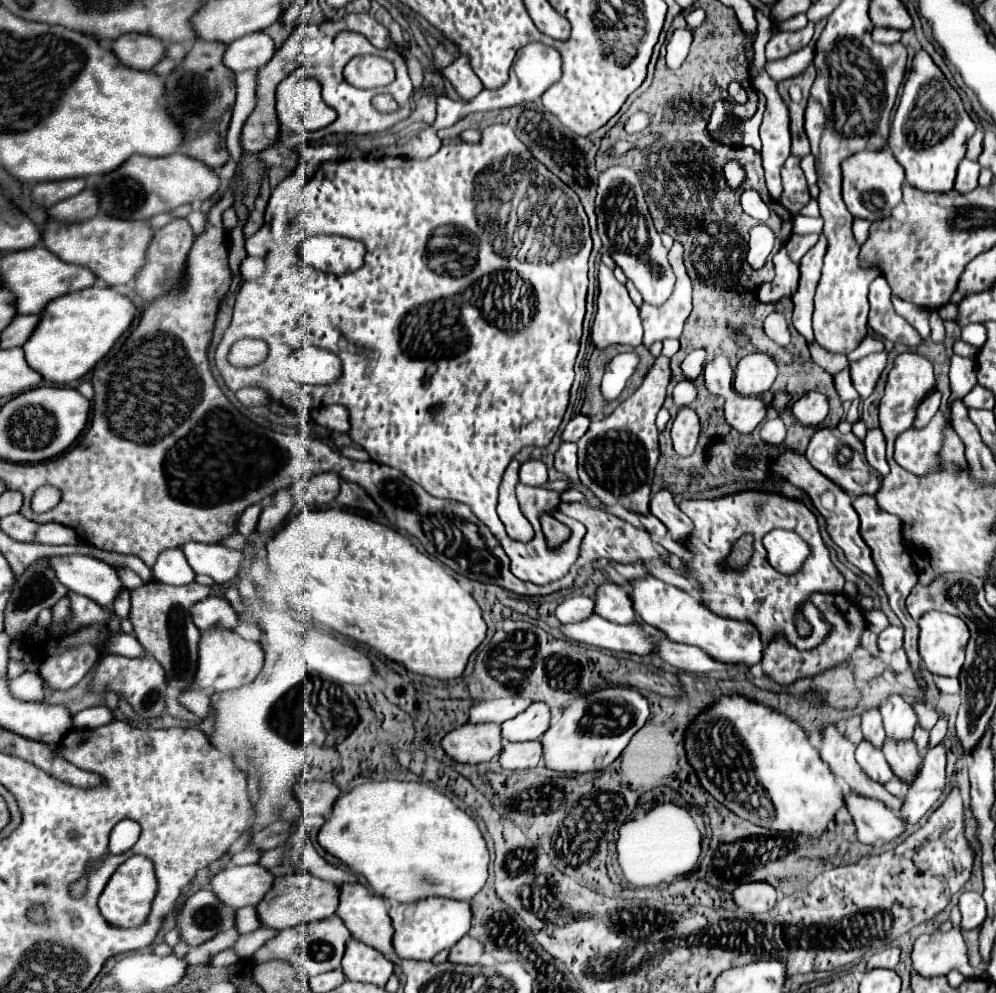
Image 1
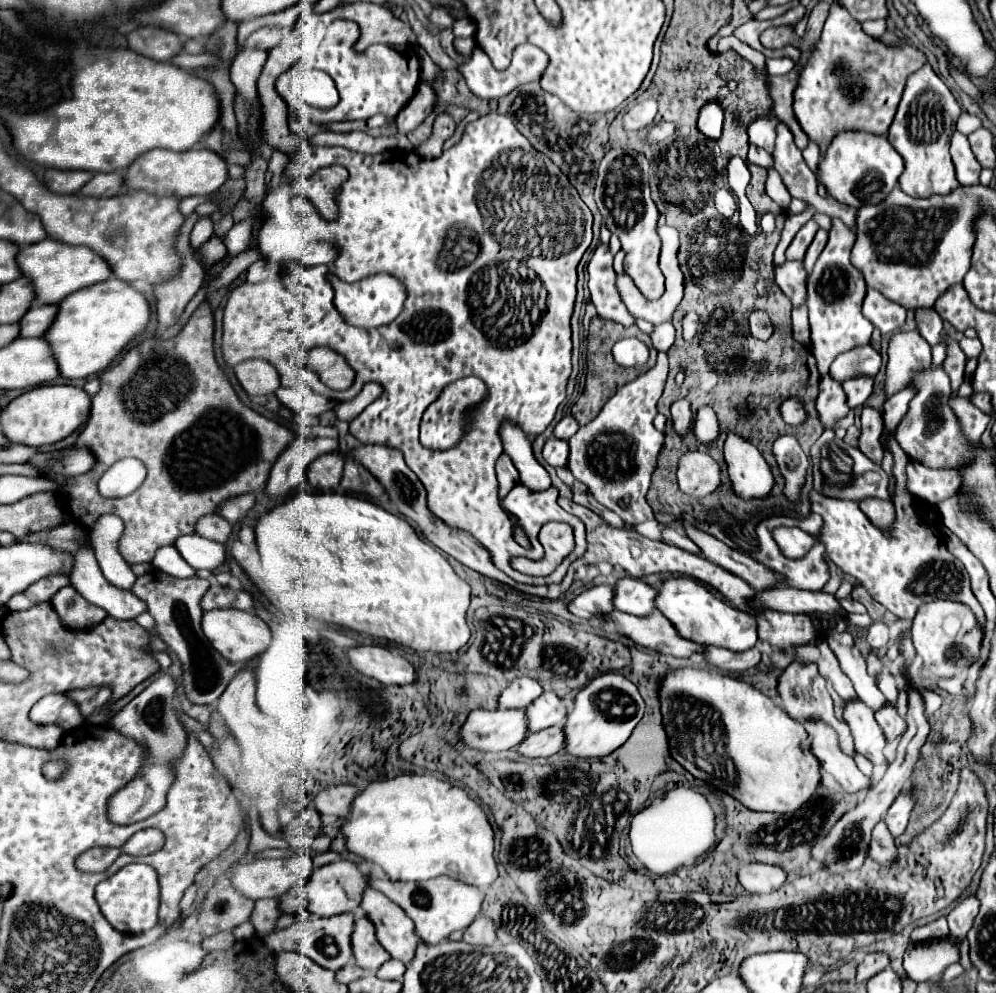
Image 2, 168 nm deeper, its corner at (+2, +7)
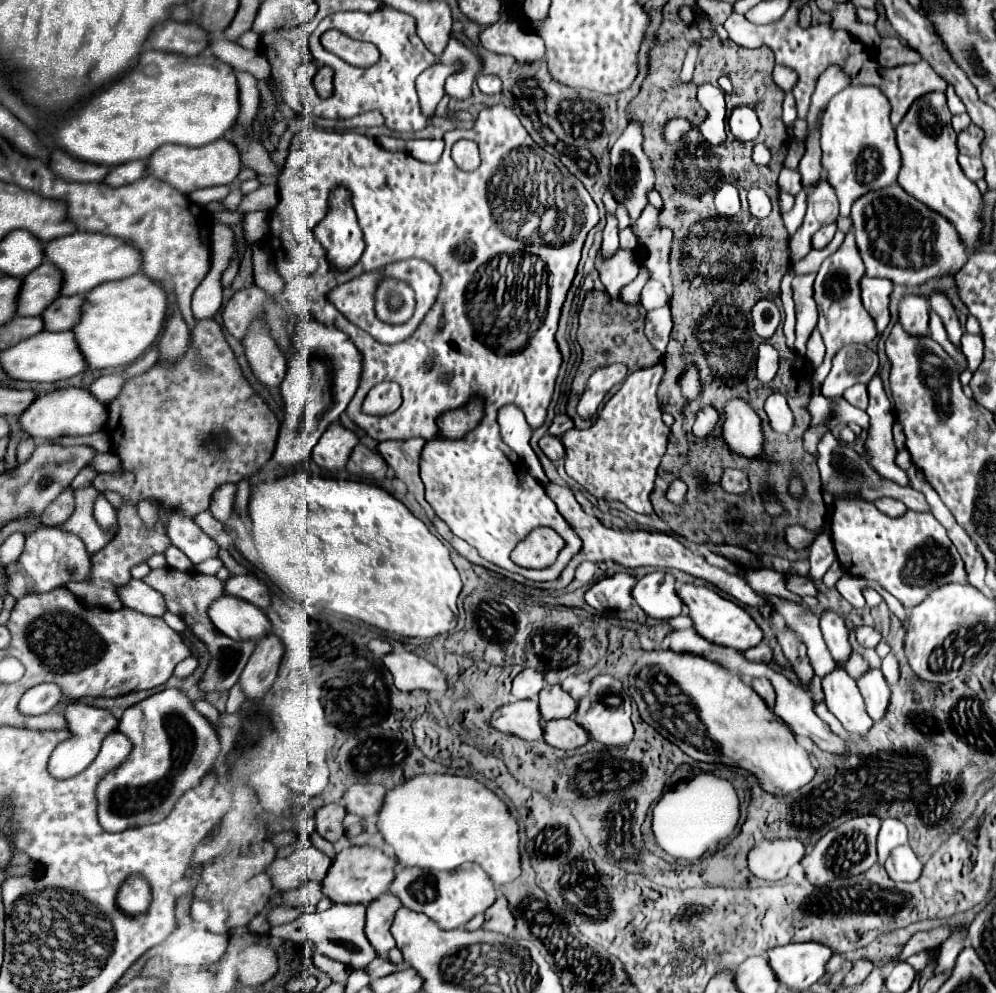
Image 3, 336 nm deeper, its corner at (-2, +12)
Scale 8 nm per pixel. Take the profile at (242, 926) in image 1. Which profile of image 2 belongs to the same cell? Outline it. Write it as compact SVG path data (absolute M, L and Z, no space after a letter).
M258 899L254 903L254 911L250 915L250 923L256 927L256 931L260 935L266 935L272 931L276 919L280 917L280 911L278 911L278 903L276 899Z

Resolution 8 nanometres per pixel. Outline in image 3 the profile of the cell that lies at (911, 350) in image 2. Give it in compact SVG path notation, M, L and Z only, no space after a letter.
M904 296L898 306L898 316L904 326L904 330L912 334L926 334L928 332L928 314L930 306L924 296Z

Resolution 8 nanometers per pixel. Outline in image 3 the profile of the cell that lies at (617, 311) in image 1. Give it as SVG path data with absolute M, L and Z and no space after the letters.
M608 214L606 220L608 222L606 222L606 228L604 228L602 250L604 250L604 254L612 256L612 250L618 250L618 220L612 214Z

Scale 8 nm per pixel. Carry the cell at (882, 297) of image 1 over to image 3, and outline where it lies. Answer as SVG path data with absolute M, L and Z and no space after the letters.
M870 276L860 278L862 304L866 312L874 318L878 334L882 334L890 322L890 312L888 312L890 292L892 292L892 282L886 278L870 278Z

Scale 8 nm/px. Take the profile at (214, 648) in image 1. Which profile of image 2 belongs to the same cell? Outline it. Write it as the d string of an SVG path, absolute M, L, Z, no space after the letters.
M212 609L202 617L202 631L208 637L210 645L232 665L244 665L258 655L262 655L270 645L270 629L268 625L256 617L254 613L238 611L238 609Z

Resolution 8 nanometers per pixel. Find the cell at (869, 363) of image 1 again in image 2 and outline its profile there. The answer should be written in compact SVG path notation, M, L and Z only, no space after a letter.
M860 375L860 377L854 377L854 379L848 379L842 383L844 391L846 391L846 397L848 397L848 405L850 407L858 407L862 405L870 393L872 393L872 379L866 377L866 375Z

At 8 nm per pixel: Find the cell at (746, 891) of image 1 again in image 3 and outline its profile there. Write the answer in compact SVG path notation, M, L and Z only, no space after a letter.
M774 838L762 840L748 854L750 872L764 880L786 878L790 866L802 860L806 846L798 838Z

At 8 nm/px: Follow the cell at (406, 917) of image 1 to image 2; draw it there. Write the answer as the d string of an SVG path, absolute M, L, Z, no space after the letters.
M370 877L368 885L380 889L388 899L400 905L408 913L408 917L414 921L414 933L428 945L440 943L452 931L466 929L474 921L474 917L480 913L480 905L484 899L484 893L480 889L460 883L456 879L444 879L444 877L428 879L428 881L408 881L408 883Z

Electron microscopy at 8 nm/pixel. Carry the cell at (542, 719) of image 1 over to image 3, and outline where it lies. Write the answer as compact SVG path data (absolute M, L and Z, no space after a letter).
M558 684L544 686L540 690L540 714L544 720L570 718L576 712L576 706L576 700Z

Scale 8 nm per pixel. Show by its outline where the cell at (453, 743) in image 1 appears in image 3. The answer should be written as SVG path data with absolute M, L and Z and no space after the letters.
M516 700L492 716L492 726L504 734L514 734L522 740L534 742L542 738L542 716L538 702L534 700Z

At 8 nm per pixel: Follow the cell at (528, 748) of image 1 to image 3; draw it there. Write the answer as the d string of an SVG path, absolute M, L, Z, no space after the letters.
M572 718L544 722L546 744L560 750L576 750L590 740L590 734Z

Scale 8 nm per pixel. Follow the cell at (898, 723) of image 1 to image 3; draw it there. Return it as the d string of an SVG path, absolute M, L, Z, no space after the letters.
M824 610L820 614L820 630L832 658L848 658L848 632L844 630L842 618L834 610Z

